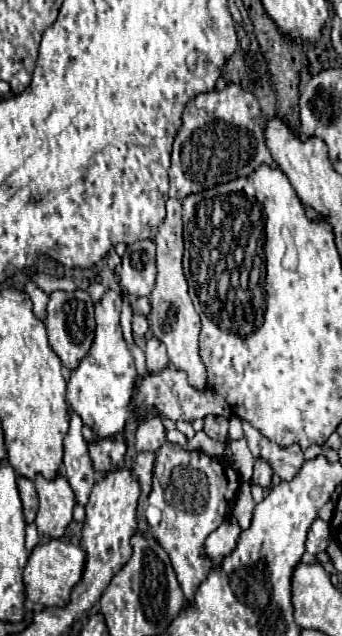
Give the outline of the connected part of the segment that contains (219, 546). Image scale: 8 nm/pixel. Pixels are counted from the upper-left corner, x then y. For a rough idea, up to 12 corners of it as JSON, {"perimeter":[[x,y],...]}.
{"perimeter":[[227,517],[205,539],[205,557],[223,559],[237,545],[241,527]]}

